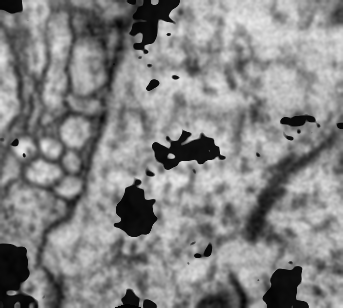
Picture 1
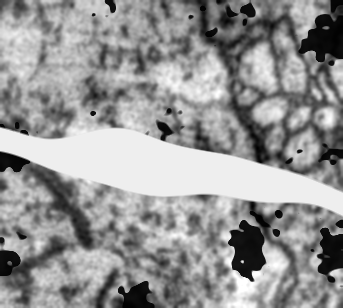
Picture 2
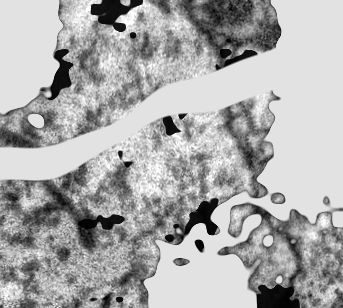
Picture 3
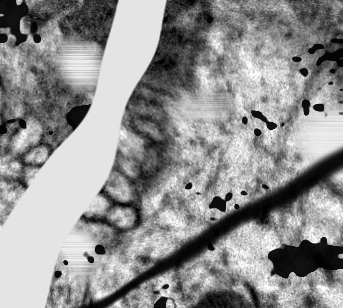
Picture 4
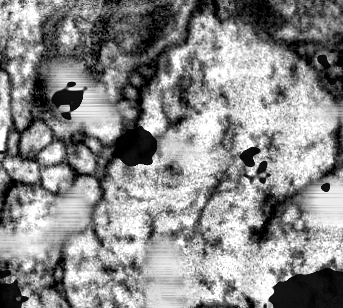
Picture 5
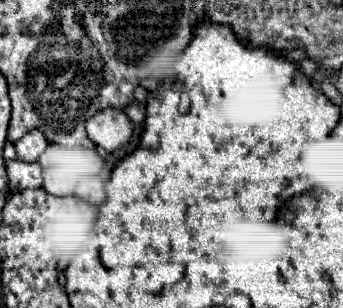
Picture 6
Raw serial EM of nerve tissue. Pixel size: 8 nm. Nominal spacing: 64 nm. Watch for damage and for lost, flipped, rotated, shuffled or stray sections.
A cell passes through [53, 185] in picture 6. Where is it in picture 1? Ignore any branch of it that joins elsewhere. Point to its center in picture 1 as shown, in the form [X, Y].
[40, 172]

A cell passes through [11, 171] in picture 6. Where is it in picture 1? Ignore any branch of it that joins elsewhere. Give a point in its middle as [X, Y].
[24, 146]

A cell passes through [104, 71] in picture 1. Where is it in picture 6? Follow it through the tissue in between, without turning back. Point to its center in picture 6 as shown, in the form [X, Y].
[111, 130]

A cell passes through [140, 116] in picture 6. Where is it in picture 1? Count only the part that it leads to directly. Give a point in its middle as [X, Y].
[88, 108]

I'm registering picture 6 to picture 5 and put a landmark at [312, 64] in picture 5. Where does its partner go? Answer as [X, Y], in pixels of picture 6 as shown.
[312, 64]

